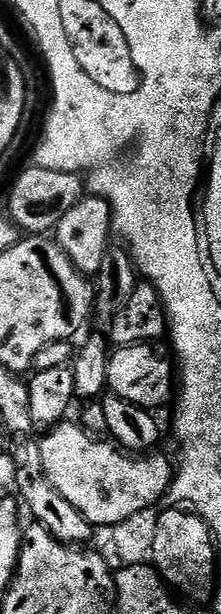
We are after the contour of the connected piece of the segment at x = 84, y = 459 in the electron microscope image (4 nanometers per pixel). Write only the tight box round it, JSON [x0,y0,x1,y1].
[39,420,173,528]

